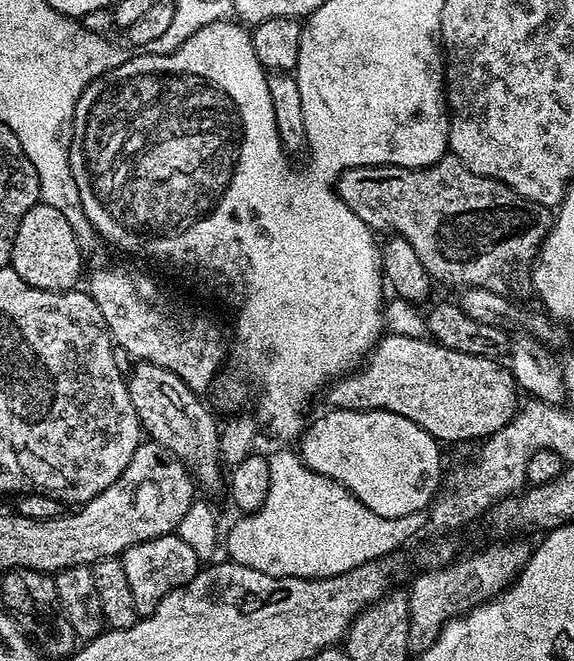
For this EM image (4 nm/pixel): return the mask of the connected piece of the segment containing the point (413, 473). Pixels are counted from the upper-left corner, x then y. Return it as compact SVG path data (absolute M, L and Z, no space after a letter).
M341 408L328 410L325 416L320 416L313 424L311 421L307 425L299 444L298 455L305 466L346 486L362 503L370 506L374 514L382 514L386 518L402 518L406 514L425 511L433 503L440 487L441 445L430 433L422 430L422 426L410 422L410 418L402 414L355 412Z

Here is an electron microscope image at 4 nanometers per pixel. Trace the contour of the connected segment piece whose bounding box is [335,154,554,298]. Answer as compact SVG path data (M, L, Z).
M451 154L428 168L348 168L337 178L335 190L348 210L358 214L369 228L377 233L389 228L389 233L406 238L433 281L453 284L456 290L485 288L516 298L529 291L530 269L554 219L553 209L522 198L522 194L502 182L474 174Z

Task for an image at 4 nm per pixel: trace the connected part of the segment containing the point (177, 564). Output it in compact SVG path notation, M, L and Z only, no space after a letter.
M178 534L159 536L130 546L122 553L122 559L130 590L134 593L137 617L149 616L158 602L162 602L162 598L170 594L170 590L178 590L186 582L190 582L190 578L194 578L202 567L202 561L194 554L194 550L190 550L190 546L186 546L186 542L182 542Z

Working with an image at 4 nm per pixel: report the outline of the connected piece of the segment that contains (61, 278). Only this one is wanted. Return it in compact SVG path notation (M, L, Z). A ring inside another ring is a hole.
M42 202L36 204L22 218L18 234L14 234L14 246L10 266L32 288L41 288L47 292L66 292L77 287L80 280L80 256L78 238L70 230L70 222L54 206Z

